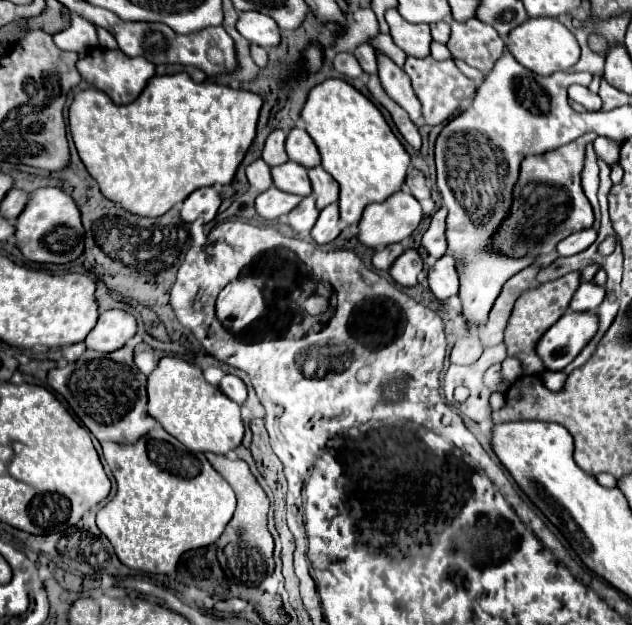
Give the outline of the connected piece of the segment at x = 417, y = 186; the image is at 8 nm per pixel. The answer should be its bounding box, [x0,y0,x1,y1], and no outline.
[405,168,431,202]

